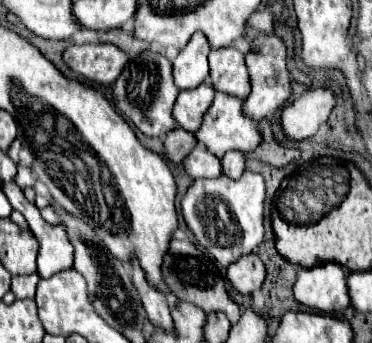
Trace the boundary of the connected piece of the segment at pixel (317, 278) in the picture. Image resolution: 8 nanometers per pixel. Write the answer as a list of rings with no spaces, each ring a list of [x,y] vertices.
[[[338,264],[302,268],[294,284],[294,300],[322,314],[342,312],[348,306],[346,276],[348,272]]]

